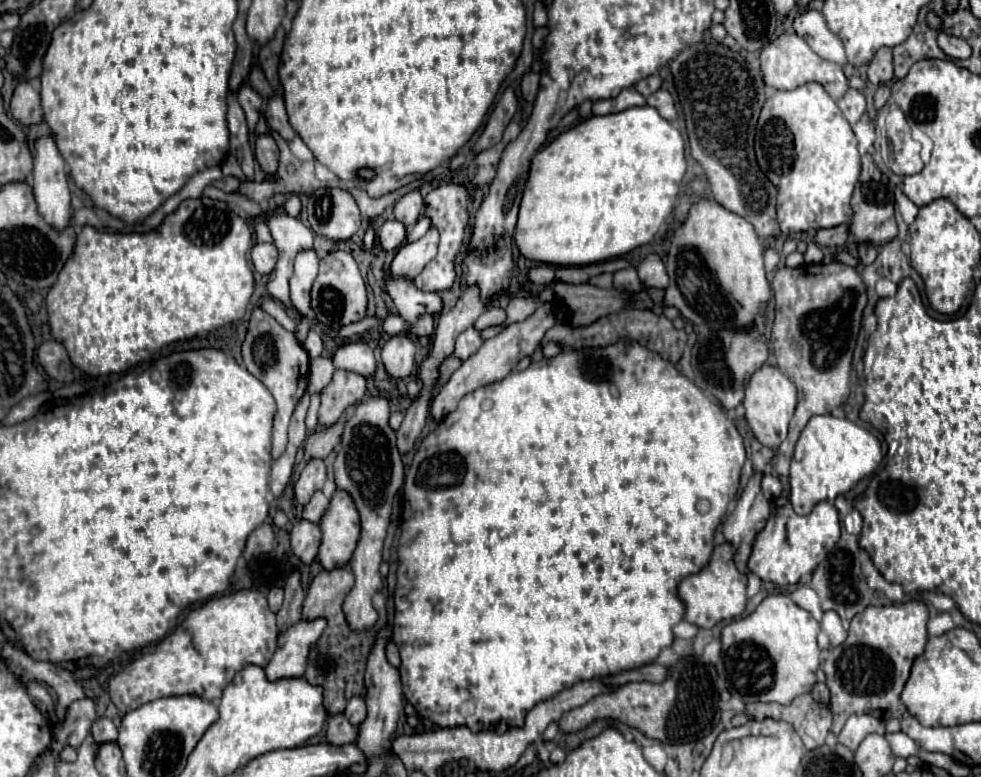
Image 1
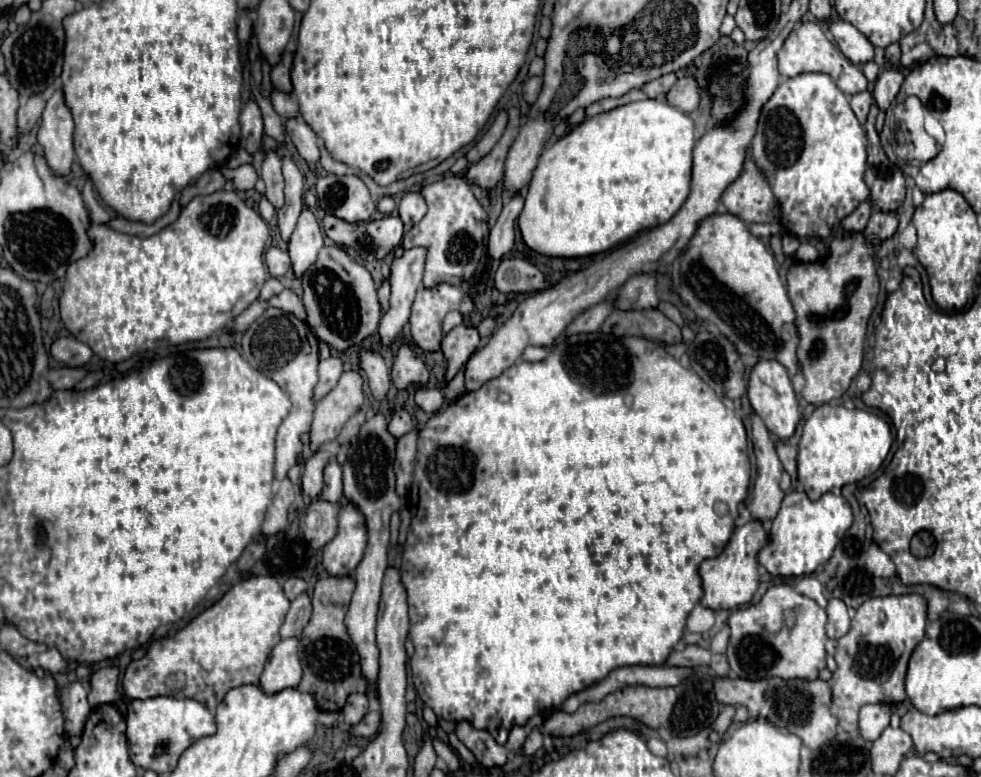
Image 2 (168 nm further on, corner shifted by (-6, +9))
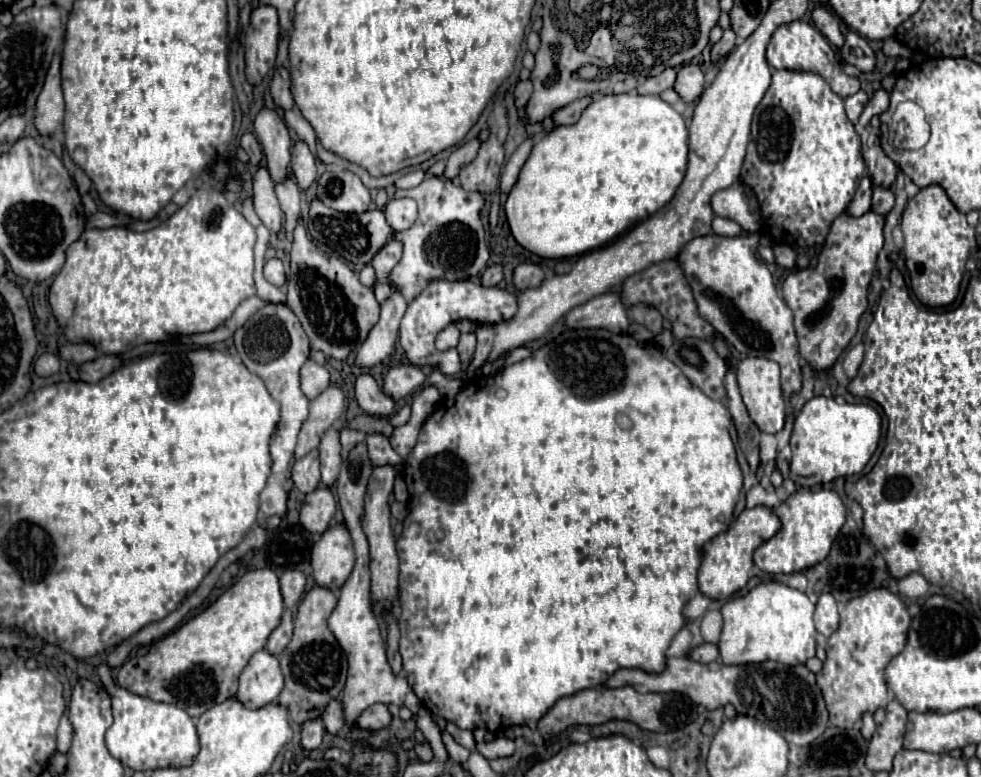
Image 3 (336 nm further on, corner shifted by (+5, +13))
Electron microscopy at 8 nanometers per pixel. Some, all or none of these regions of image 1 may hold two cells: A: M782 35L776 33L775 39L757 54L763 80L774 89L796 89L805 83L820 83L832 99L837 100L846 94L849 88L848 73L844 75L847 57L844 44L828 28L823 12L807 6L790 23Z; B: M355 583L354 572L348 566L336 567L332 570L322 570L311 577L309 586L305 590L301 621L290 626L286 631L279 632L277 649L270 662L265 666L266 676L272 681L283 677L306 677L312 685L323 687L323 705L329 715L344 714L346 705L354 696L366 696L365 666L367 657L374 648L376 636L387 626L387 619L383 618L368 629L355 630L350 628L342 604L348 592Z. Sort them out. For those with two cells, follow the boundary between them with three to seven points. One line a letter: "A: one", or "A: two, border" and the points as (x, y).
A: two, border (789, 28), (797, 33), (819, 56), (837, 62), (844, 67)
B: two, border (303, 618), (322, 616), (326, 621), (326, 627), (309, 651), (303, 676)

